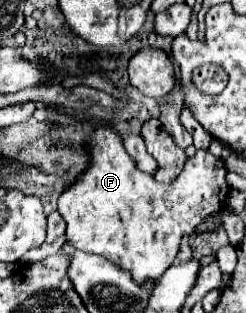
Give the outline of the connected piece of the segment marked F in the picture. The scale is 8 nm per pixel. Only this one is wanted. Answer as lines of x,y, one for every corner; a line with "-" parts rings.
99,127
93,133
89,153
91,167
59,197
59,213
67,223
67,241
75,249
103,255
107,261
121,265
123,271
131,273
137,285
143,285
145,281
155,283
175,261
181,237
185,233
195,233
197,225
203,223
203,219
207,219
209,215
220,211
225,199
228,199
229,186
225,181
225,163
205,149
197,151
193,157
187,159
183,171
173,181
173,185
157,185
151,175
139,171
129,153
125,151
123,141
109,127

